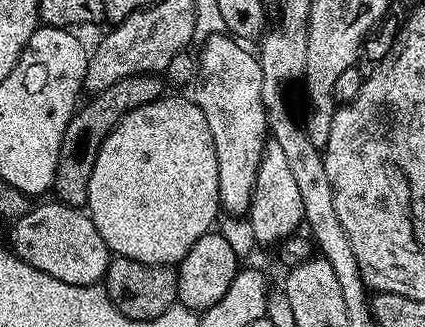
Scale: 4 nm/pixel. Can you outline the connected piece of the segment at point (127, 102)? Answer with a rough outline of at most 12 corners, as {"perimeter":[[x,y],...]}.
{"perimeter":[[133,74],[94,93],[65,126],[53,192],[87,202],[93,162],[126,112],[164,99],[165,80]]}

